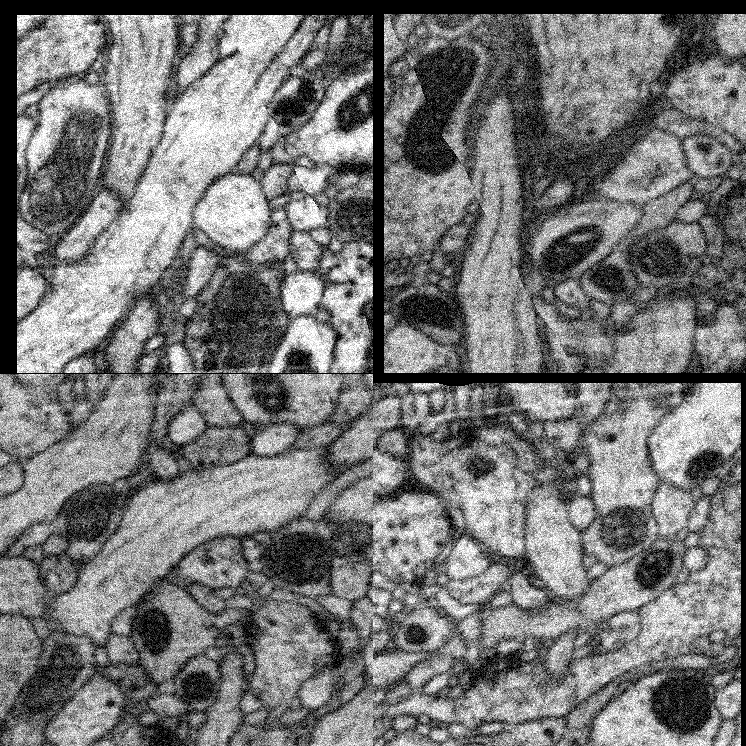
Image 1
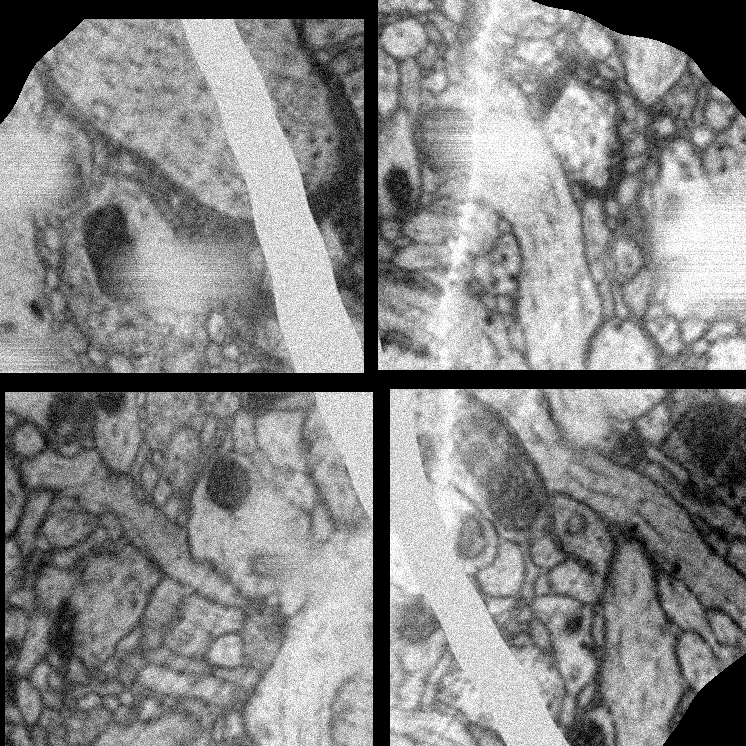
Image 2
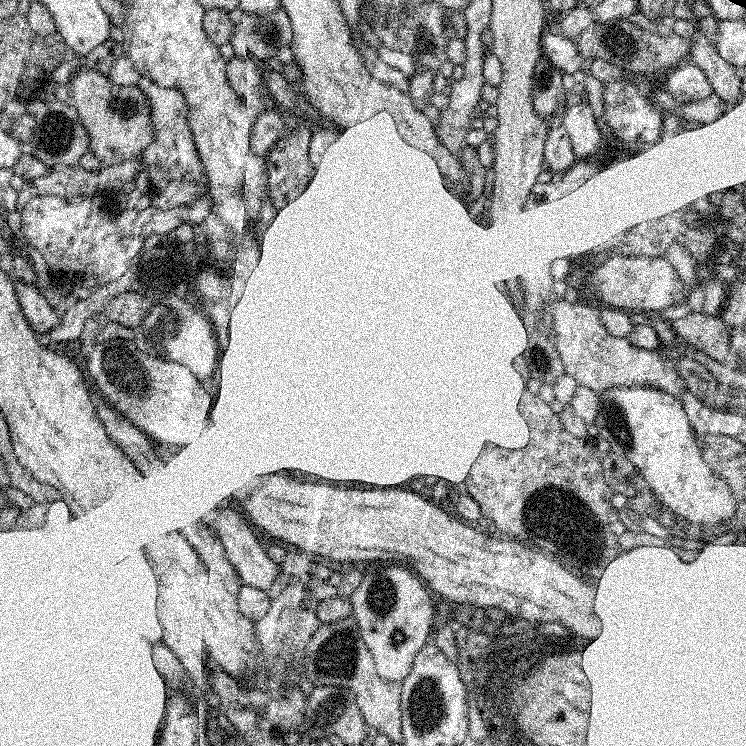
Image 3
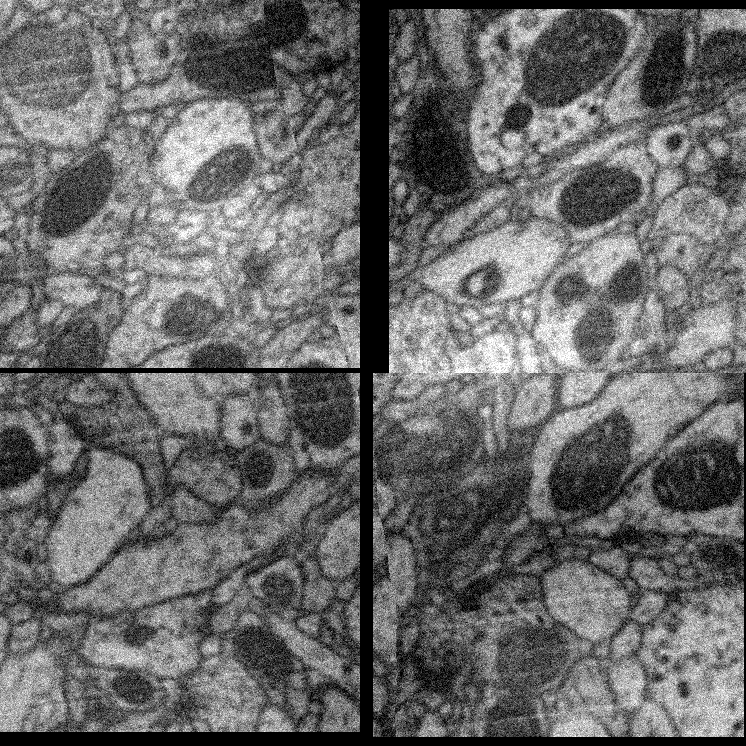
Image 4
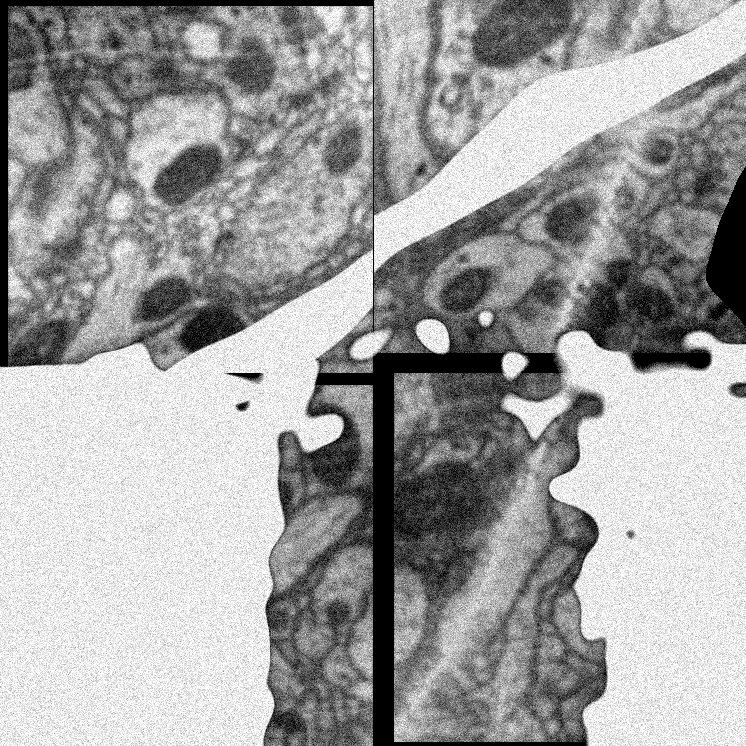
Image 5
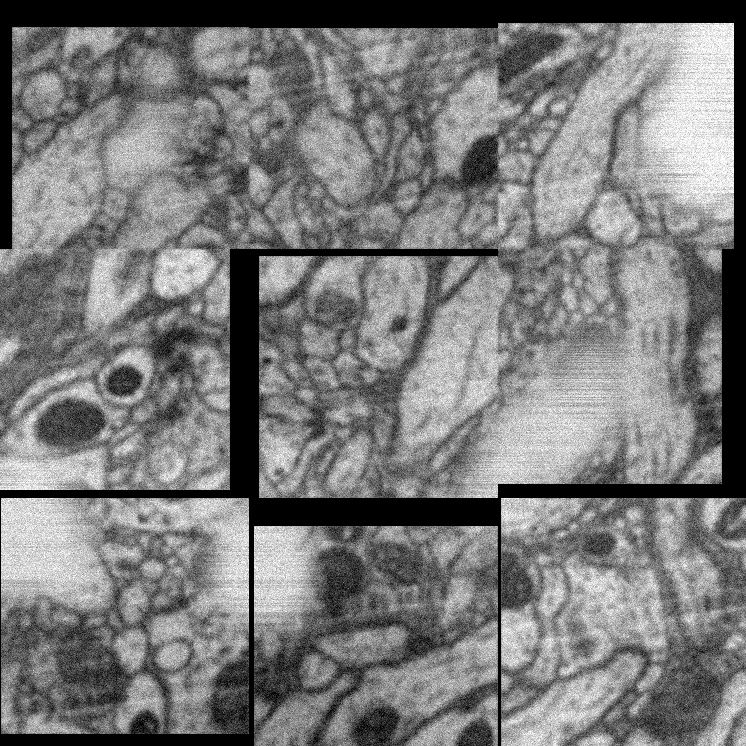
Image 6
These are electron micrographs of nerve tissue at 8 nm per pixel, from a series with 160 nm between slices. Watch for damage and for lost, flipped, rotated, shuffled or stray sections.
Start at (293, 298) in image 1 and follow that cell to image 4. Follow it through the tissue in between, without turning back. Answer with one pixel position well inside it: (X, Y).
(627, 677)

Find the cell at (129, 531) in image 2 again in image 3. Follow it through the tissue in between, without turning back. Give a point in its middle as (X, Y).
(643, 285)

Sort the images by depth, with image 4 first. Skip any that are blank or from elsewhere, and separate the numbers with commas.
4, 5, 6, 3, 1, 2

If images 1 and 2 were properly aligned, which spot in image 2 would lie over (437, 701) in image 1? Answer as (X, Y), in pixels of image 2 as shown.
(60, 679)

